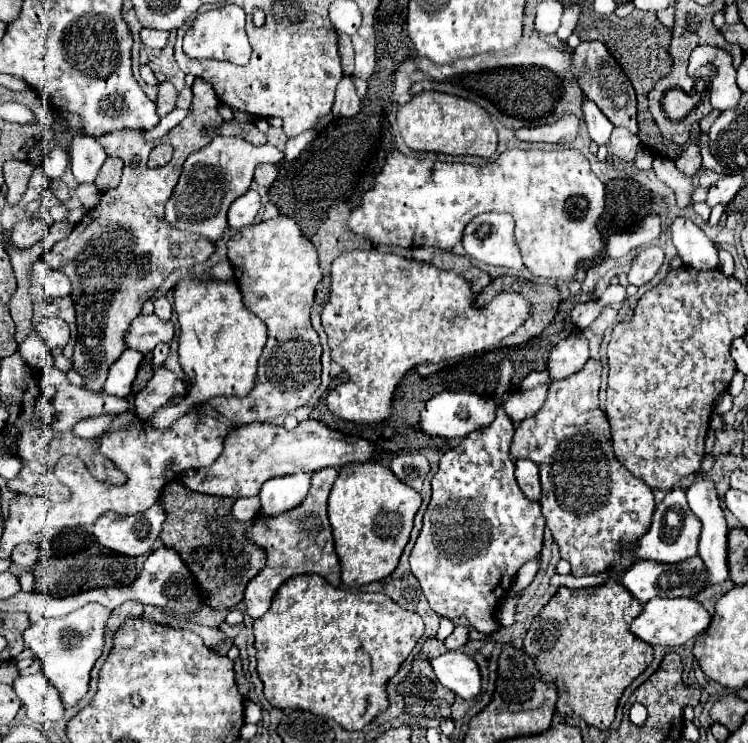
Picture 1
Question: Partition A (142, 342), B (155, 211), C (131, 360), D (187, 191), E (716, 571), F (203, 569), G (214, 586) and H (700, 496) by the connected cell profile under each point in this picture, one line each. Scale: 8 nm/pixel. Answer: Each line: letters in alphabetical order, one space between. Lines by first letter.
A
B
C
D
E H
F G

